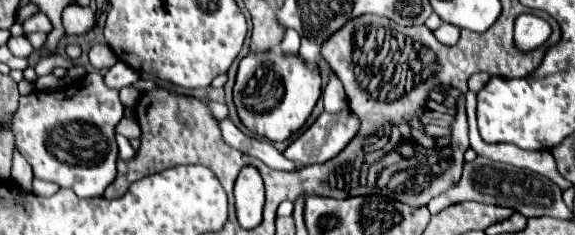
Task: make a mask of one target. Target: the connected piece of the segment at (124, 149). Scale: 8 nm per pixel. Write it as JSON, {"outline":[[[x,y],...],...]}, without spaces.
{"outline":[[[117,137],[117,145],[119,145],[119,157],[121,159],[133,159],[137,155],[137,151],[131,147],[131,143],[125,137]]]}

